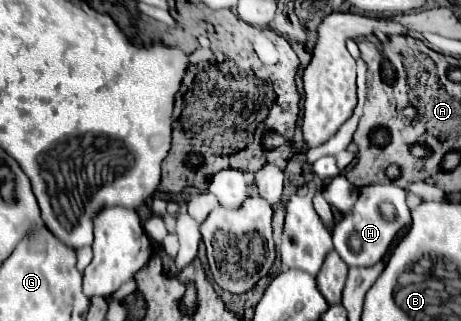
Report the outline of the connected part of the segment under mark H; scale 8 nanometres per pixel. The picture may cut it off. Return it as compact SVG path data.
M371 185L361 189L355 207L343 215L339 223L335 223L333 247L349 267L371 267L383 259L395 233L409 223L411 213L405 205L405 191L395 185Z

